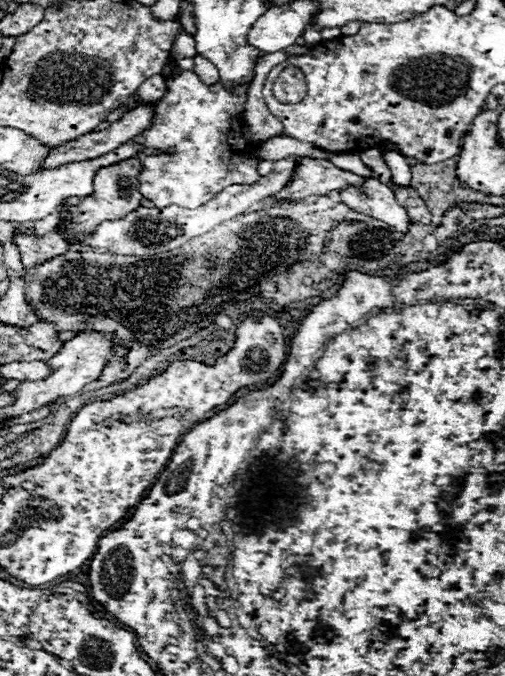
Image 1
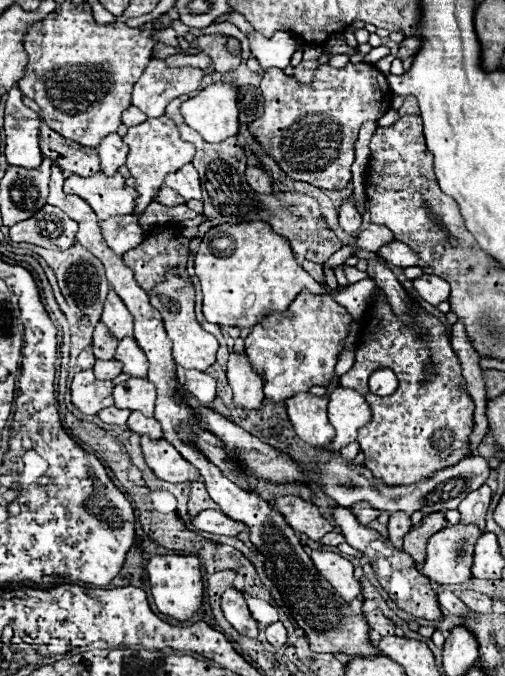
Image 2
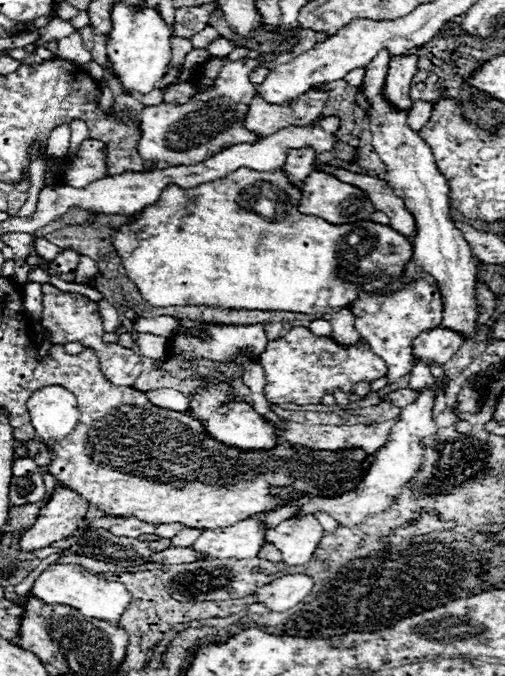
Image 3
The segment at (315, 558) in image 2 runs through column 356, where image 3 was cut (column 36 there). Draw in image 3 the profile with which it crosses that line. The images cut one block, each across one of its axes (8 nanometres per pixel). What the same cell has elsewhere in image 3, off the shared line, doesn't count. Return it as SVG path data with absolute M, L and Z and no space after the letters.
M52 564L34 582L32 596L46 604L66 604L80 610L86 618L106 620L110 624L120 624L122 612L130 604L130 592L120 582L108 582L96 574L90 574L78 564Z

